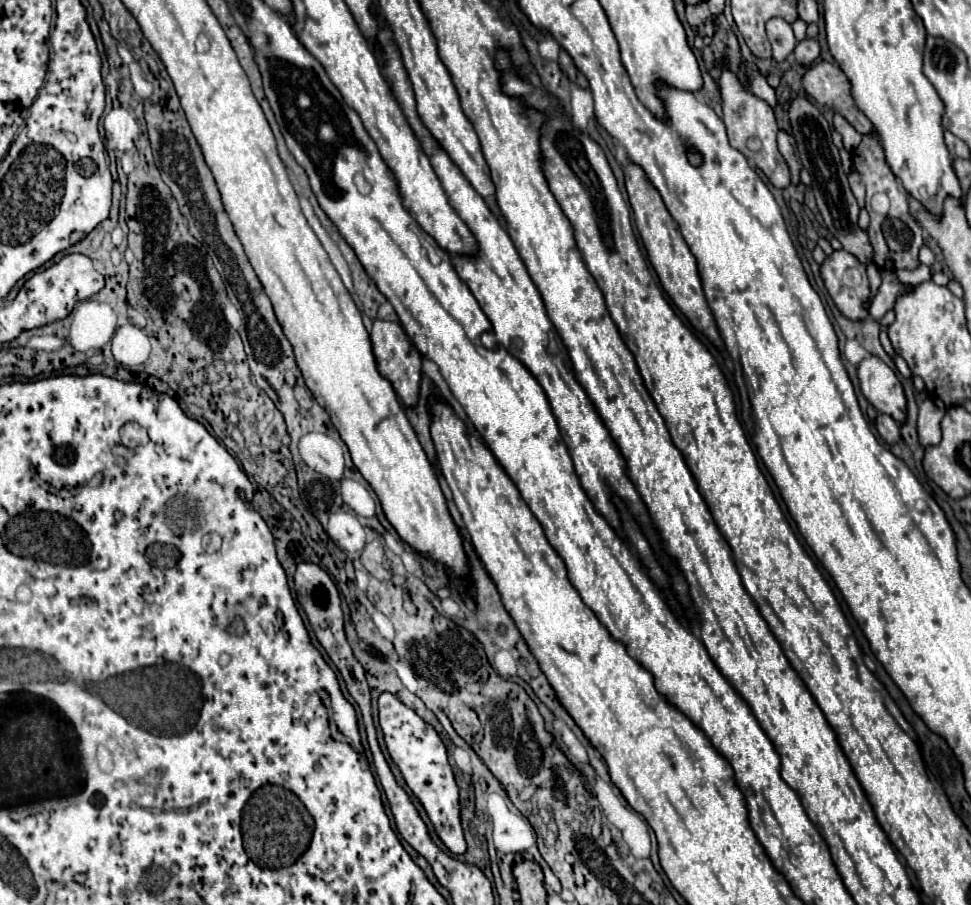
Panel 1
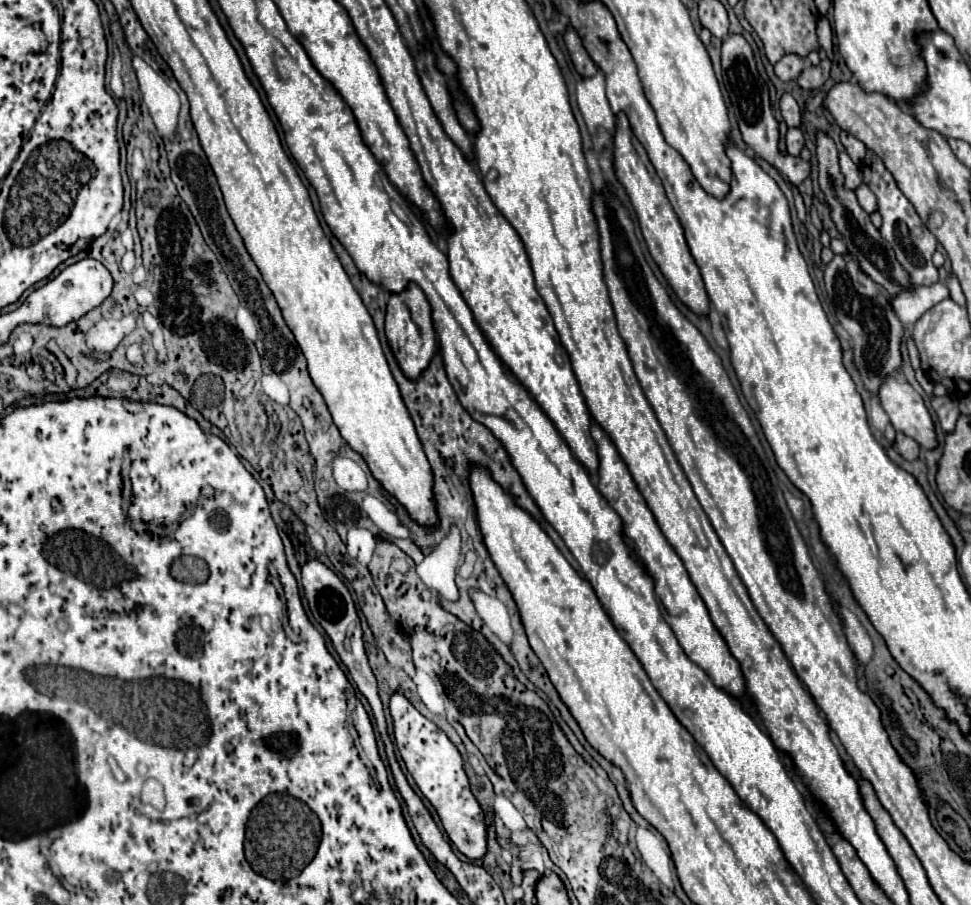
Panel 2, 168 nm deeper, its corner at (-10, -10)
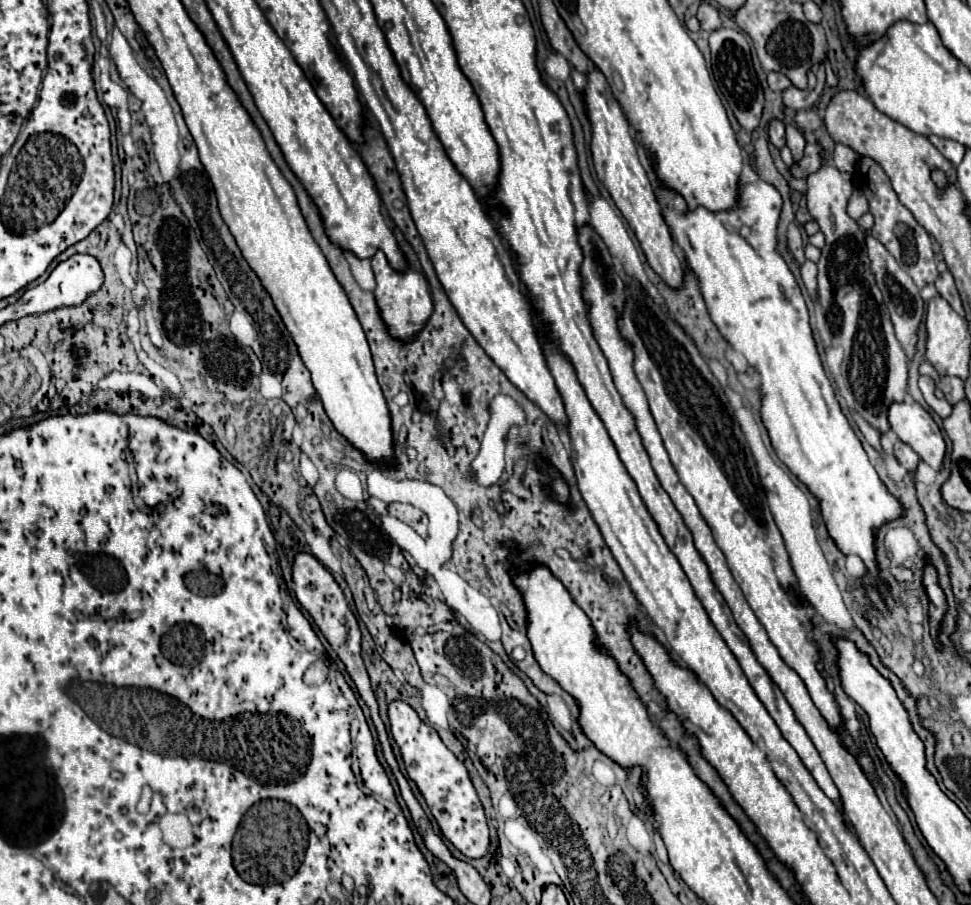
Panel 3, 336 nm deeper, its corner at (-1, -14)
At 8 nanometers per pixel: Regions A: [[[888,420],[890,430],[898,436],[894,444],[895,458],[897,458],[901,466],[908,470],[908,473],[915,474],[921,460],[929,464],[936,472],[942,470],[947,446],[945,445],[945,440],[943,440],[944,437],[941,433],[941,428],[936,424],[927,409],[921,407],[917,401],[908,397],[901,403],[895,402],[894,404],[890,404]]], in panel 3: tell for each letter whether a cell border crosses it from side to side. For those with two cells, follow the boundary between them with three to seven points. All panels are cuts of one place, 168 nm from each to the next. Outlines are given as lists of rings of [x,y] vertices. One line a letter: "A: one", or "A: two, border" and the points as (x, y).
A: two, border (897, 439), (899, 438), (904, 441), (921, 459)

